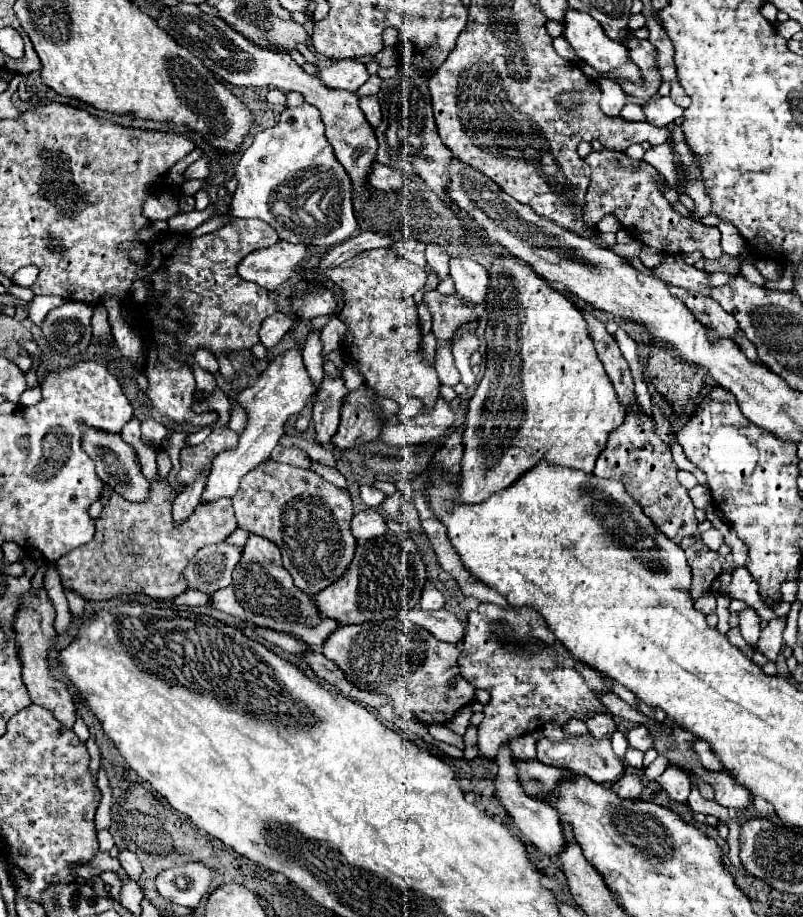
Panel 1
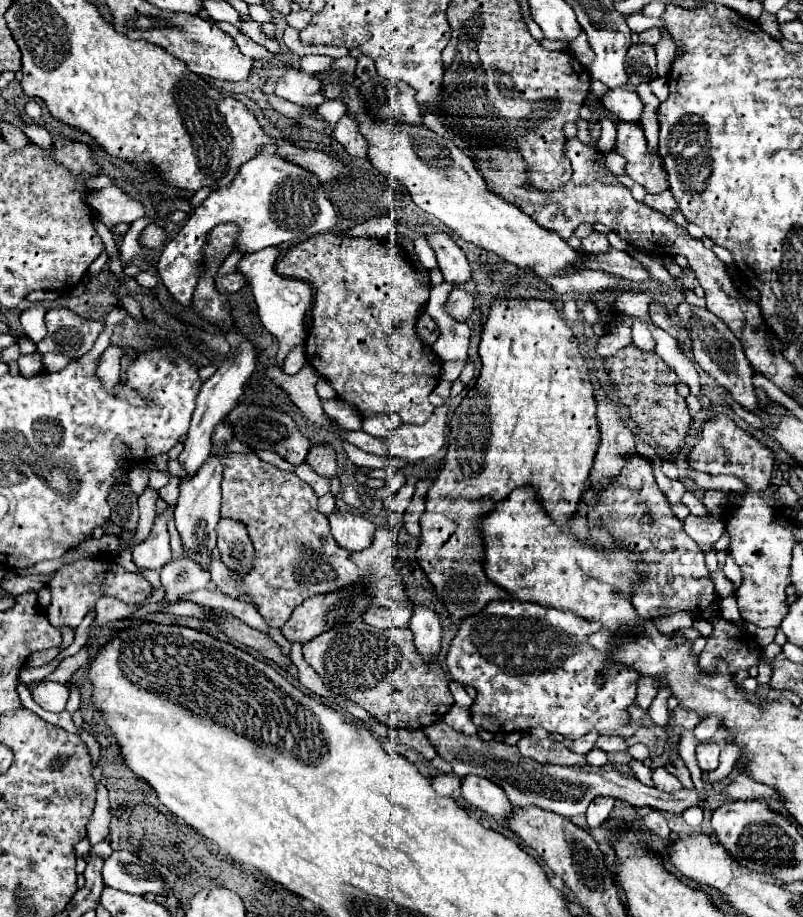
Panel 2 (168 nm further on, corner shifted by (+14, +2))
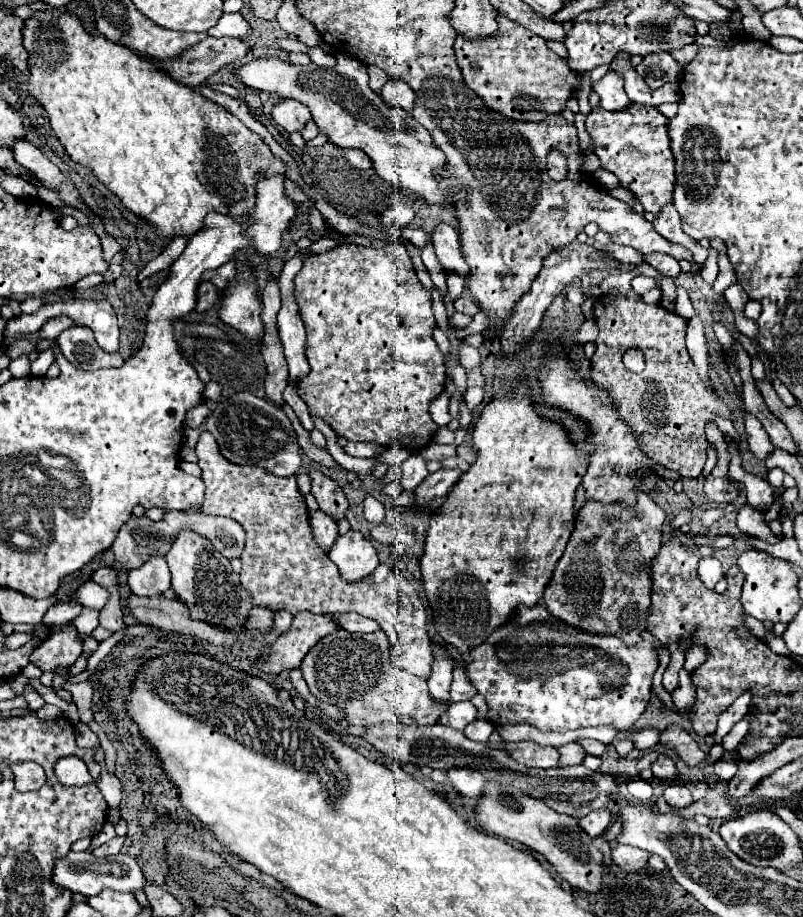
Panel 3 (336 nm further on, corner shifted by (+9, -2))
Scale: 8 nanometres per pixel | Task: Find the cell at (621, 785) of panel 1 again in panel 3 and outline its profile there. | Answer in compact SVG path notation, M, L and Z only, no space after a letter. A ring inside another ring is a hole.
M601 808L601 810L593 810L591 814L587 814L585 818L579 820L579 826L591 836L591 838L597 838L597 836L603 836L603 832L611 826L613 822L613 816L607 808Z

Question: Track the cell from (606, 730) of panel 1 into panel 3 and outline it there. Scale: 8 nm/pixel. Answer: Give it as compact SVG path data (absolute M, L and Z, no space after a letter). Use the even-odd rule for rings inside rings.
M571 742L565 746L559 746L559 754L561 754L561 762L557 766L577 766L583 762L585 758L585 750L581 748L581 744Z

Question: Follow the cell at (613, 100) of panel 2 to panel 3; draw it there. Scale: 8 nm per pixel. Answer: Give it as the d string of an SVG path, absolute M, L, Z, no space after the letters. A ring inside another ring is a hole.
M609 70L599 82L595 82L593 90L599 94L601 106L605 110L623 110L631 104L623 90L621 74L613 74L613 70Z

